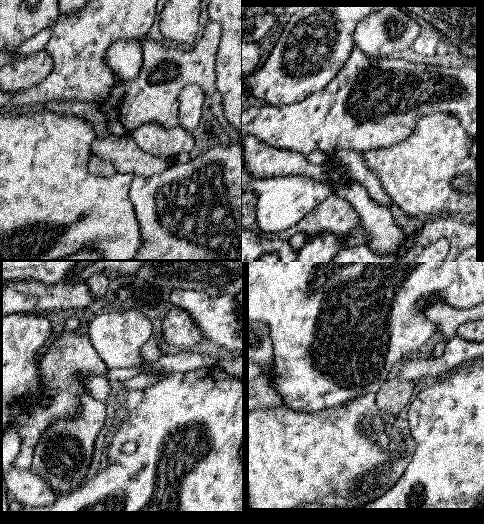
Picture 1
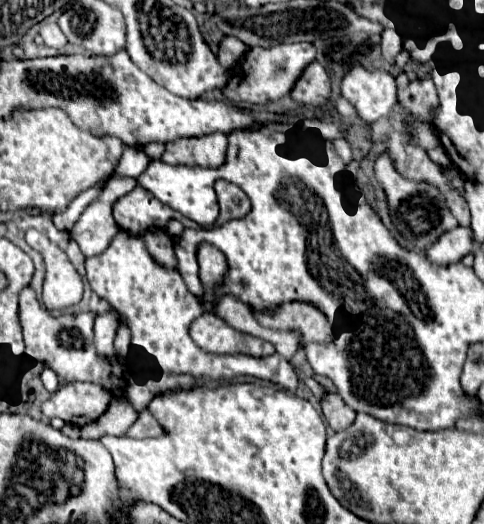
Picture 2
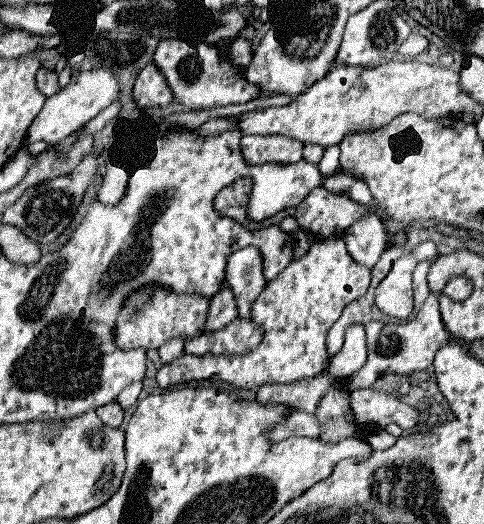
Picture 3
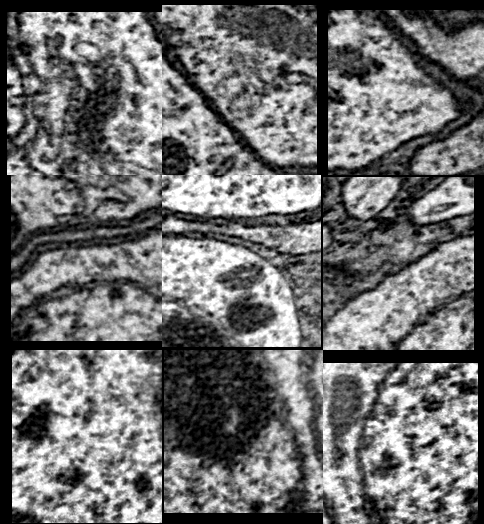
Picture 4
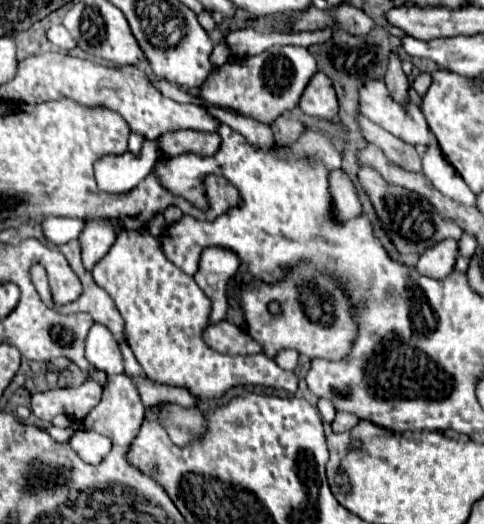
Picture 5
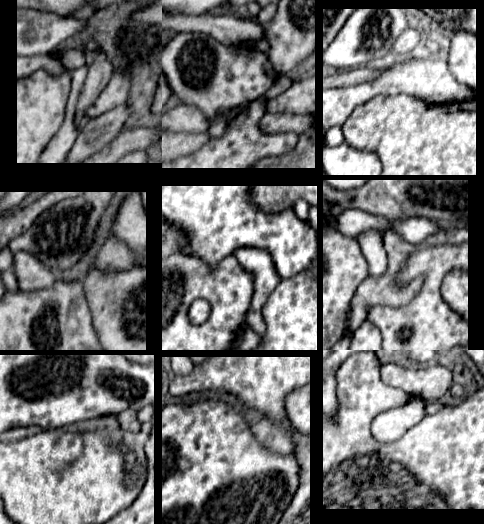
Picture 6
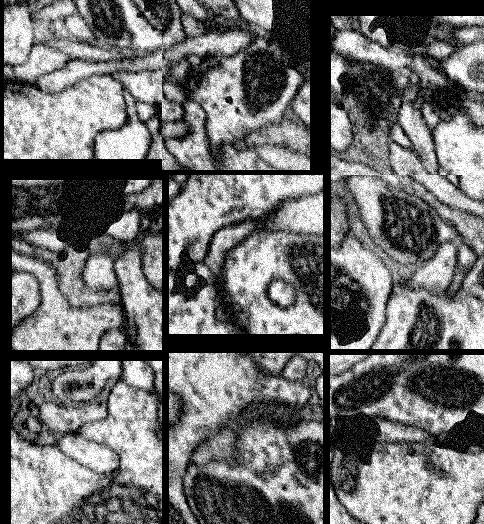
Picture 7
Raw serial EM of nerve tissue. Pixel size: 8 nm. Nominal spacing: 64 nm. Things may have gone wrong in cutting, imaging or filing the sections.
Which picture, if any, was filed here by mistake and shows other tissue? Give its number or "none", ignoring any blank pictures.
4

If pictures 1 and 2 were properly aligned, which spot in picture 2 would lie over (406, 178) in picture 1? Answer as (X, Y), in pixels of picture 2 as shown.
(68, 171)

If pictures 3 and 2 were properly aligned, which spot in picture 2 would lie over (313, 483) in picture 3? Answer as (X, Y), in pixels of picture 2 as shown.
(136, 478)

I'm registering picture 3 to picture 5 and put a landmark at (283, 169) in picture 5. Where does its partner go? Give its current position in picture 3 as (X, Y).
(180, 167)

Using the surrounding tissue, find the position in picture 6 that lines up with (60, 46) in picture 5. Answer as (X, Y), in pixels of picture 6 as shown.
(413, 48)

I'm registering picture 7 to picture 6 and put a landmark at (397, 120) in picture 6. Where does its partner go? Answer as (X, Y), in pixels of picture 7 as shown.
(80, 102)

